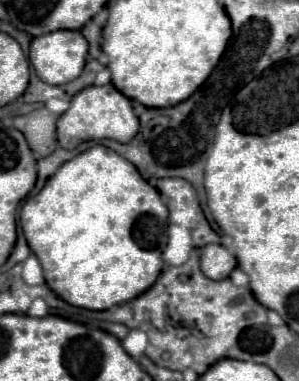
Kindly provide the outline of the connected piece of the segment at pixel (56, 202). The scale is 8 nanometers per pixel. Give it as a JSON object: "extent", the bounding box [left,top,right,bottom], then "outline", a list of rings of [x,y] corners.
{"extent":[19,146,167,311],"outline":[[[93,146],[89,150],[85,150],[83,154],[75,156],[73,160],[65,162],[45,184],[45,188],[33,196],[33,198],[27,198],[21,206],[21,214],[19,214],[19,220],[21,220],[21,228],[23,228],[23,234],[27,238],[27,244],[31,248],[31,252],[37,256],[37,260],[41,262],[41,268],[43,268],[43,276],[45,282],[51,290],[63,298],[67,304],[71,306],[92,310],[102,311],[115,306],[115,304],[121,304],[121,302],[127,302],[127,300],[133,300],[137,298],[141,292],[145,292],[159,276],[161,268],[163,268],[163,262],[161,262],[161,252],[165,248],[165,230],[167,230],[167,206],[161,202],[161,194],[147,182],[143,180],[143,176],[137,172],[137,168],[121,158],[117,152],[105,148],[105,146]]]}

